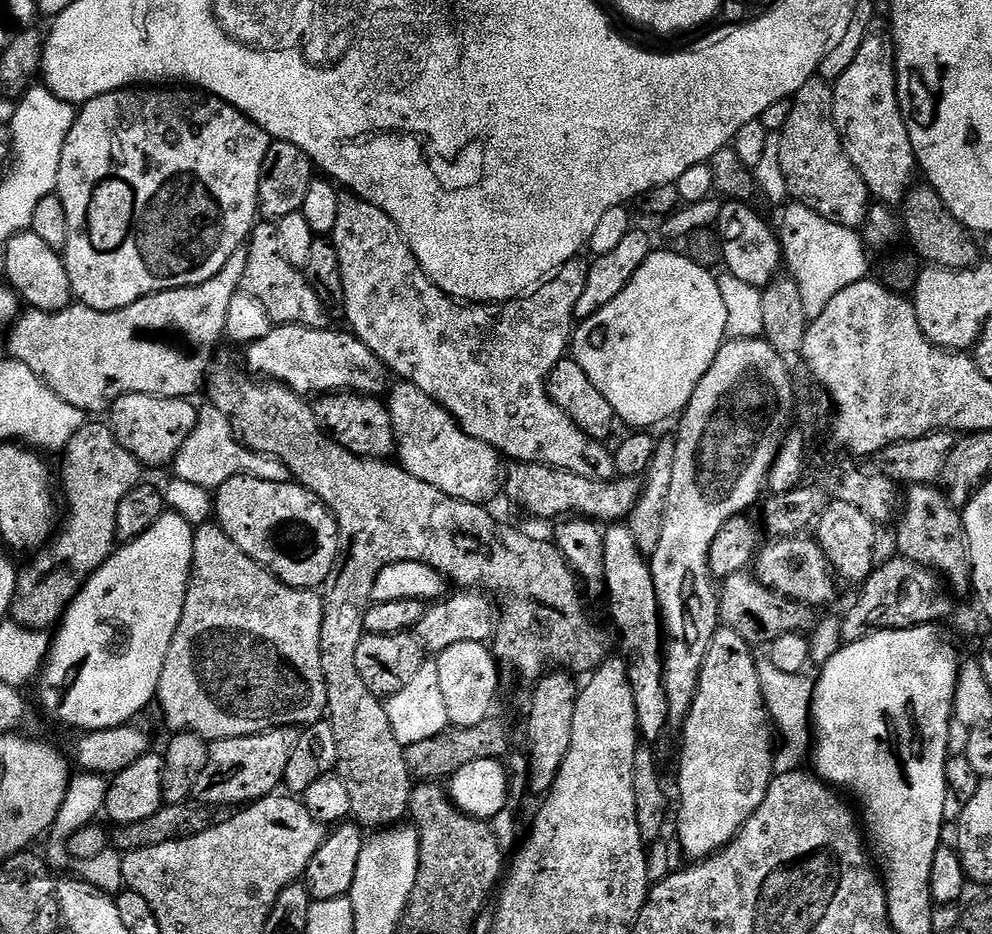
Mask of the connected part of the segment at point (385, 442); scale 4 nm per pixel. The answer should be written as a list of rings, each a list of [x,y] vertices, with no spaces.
[[[351,390],[324,394],[315,401],[316,419],[331,439],[337,440],[355,456],[374,460],[388,460],[396,446],[396,435],[392,425],[392,415],[387,407],[375,396],[357,394]]]

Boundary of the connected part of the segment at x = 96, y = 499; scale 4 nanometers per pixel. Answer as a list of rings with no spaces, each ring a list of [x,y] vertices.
[[[107,423],[85,424],[63,449],[64,465],[58,480],[64,483],[64,500],[68,503],[68,521],[55,533],[47,546],[19,573],[11,615],[25,628],[48,630],[59,625],[72,600],[89,578],[111,558],[118,547],[116,523],[118,506],[134,486],[142,483],[142,465],[116,440]]]

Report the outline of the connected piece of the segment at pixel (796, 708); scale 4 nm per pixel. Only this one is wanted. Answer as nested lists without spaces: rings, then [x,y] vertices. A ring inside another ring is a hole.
[[[757,653],[756,669],[762,687],[764,704],[778,733],[778,745],[773,755],[773,771],[780,775],[797,771],[812,748],[811,706],[815,679],[807,673],[788,673],[780,670],[769,655]]]

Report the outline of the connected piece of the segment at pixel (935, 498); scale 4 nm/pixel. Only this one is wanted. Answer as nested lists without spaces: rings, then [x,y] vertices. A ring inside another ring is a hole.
[[[931,484],[911,485],[903,493],[899,520],[896,544],[903,559],[913,560],[923,568],[931,568],[947,581],[953,593],[959,594],[972,588],[972,566],[968,558],[970,546],[964,529],[964,517],[939,487]]]

